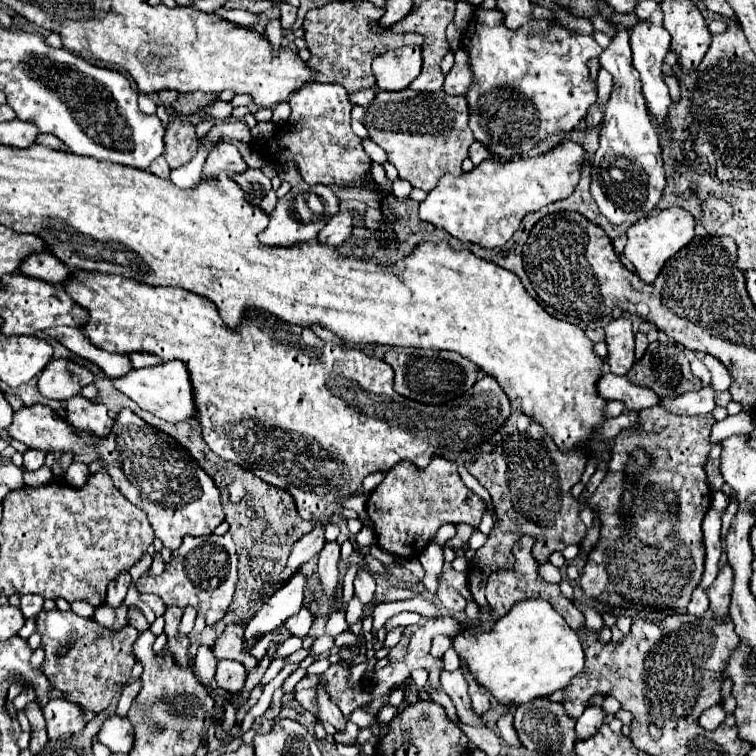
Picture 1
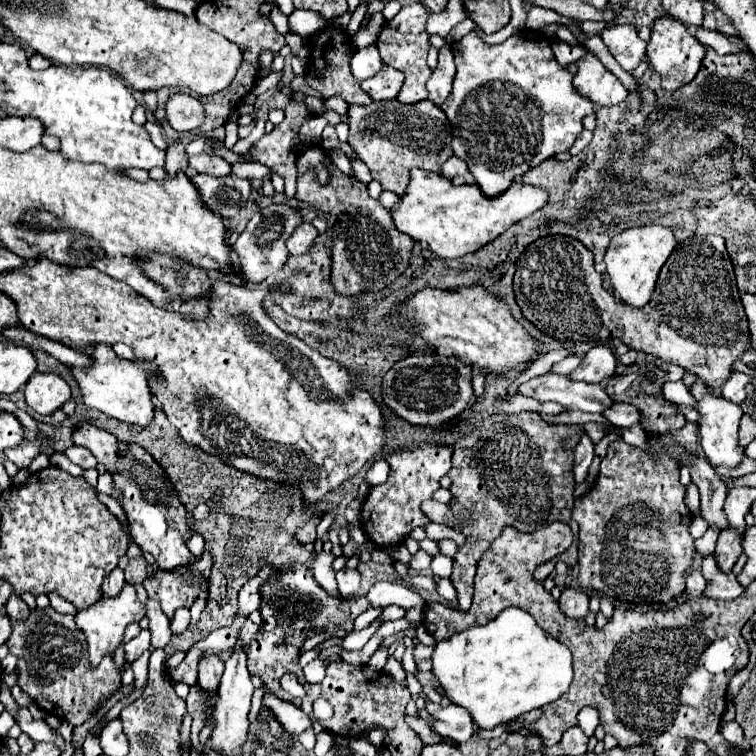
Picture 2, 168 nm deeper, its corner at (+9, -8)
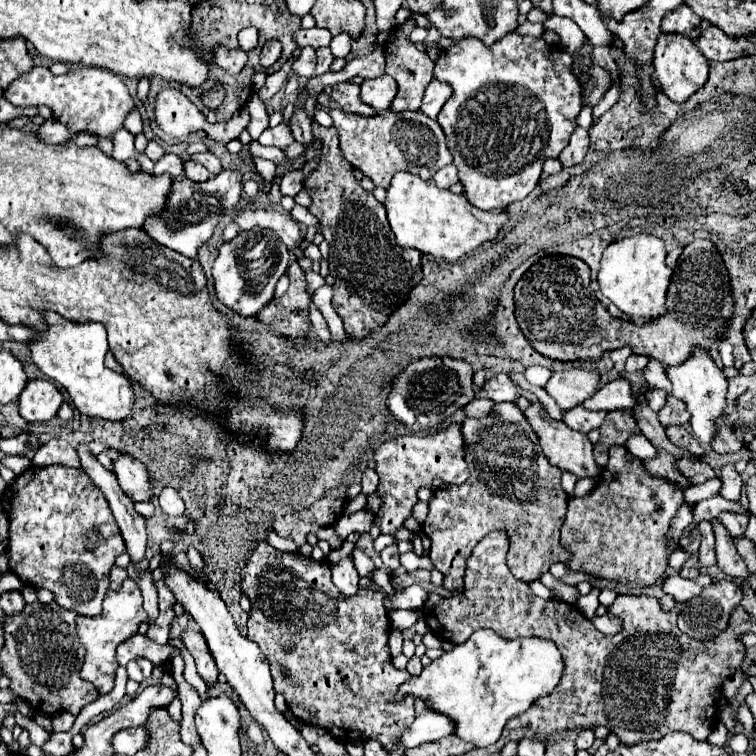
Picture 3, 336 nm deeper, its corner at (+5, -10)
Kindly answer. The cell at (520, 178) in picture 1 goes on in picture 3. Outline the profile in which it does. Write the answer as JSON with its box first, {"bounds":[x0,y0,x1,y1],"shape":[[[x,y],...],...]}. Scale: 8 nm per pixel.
{"bounds":[384,172,508,262],"shape":[[[396,172],[392,176],[392,182],[386,190],[384,208],[398,246],[416,248],[422,254],[430,254],[446,262],[456,262],[470,250],[494,240],[496,232],[508,220],[508,214],[504,210],[480,212],[468,204],[464,194],[440,190],[436,184],[432,184],[432,180],[424,182],[410,172]]]}

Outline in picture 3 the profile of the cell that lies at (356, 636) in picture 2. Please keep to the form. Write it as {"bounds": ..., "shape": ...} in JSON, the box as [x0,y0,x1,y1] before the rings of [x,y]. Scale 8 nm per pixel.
{"bounds":[392,610,418,630],"shape":[[[394,610],[392,612],[392,626],[400,628],[400,630],[406,630],[406,628],[412,628],[418,620],[418,614],[416,610]]]}

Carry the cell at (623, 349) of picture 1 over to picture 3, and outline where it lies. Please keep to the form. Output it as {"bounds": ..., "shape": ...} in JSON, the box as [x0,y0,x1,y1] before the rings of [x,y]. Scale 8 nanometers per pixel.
{"bounds":[544,368,598,412],"shape":[[[582,368],[554,372],[544,390],[556,400],[562,412],[568,412],[580,406],[586,398],[594,396],[598,390],[598,374]]]}

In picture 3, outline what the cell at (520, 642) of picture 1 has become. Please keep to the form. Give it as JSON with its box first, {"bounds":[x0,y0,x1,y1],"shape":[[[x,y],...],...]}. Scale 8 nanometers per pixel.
{"bounds":[394,630,562,748],"shape":[[[480,630],[464,644],[454,646],[452,652],[444,652],[438,660],[432,660],[422,674],[404,682],[394,700],[400,702],[412,696],[424,704],[428,702],[432,712],[440,712],[454,722],[454,734],[458,738],[484,748],[500,738],[510,718],[522,714],[540,696],[548,696],[556,688],[562,666],[562,656],[550,640],[504,640],[492,630]]]}

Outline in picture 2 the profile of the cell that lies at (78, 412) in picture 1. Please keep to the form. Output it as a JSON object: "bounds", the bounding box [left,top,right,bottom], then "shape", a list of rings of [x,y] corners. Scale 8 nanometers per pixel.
{"bounds":[72,422,118,474],"shape":[[[80,422],[78,428],[72,432],[72,440],[74,440],[74,444],[88,448],[96,456],[96,460],[106,466],[106,470],[110,474],[116,470],[118,440],[110,432],[98,428],[90,422]]]}

